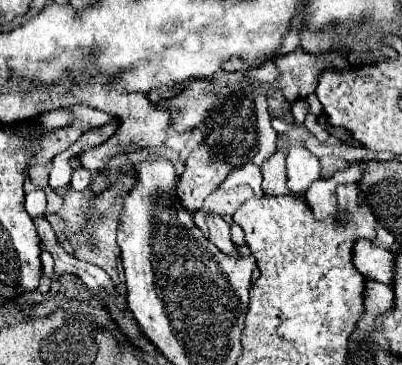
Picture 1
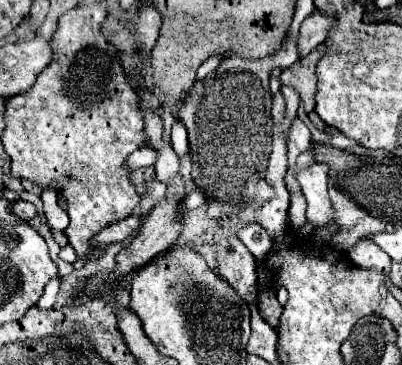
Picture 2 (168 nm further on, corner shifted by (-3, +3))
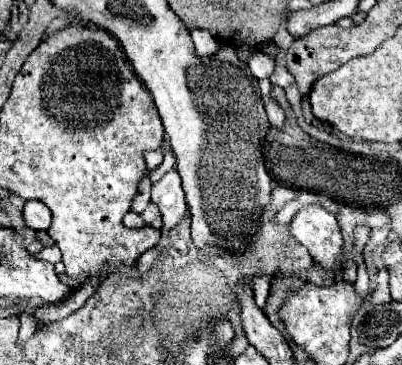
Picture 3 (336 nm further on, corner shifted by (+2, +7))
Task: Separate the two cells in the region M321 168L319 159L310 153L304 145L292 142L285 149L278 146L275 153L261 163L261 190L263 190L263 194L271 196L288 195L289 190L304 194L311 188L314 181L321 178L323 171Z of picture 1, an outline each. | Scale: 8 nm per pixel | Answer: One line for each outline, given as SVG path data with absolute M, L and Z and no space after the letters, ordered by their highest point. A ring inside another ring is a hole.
M300 143L286 147L287 187L290 191L305 193L311 184L321 178L323 169L319 159Z
M276 147L275 153L261 163L261 190L271 196L288 195L286 175L286 148Z

